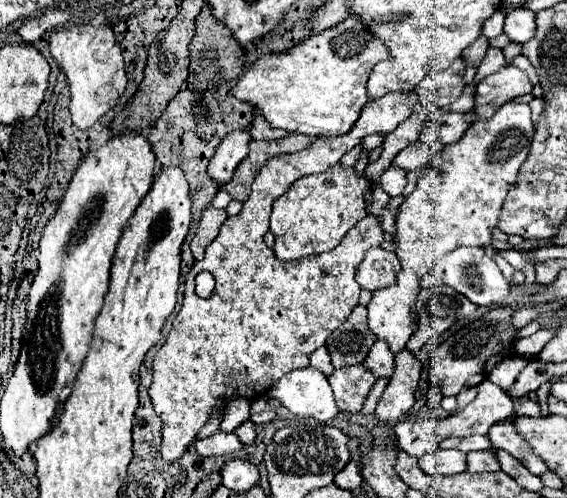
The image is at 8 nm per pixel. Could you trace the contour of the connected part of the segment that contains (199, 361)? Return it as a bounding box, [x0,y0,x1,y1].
[148,92,416,462]

